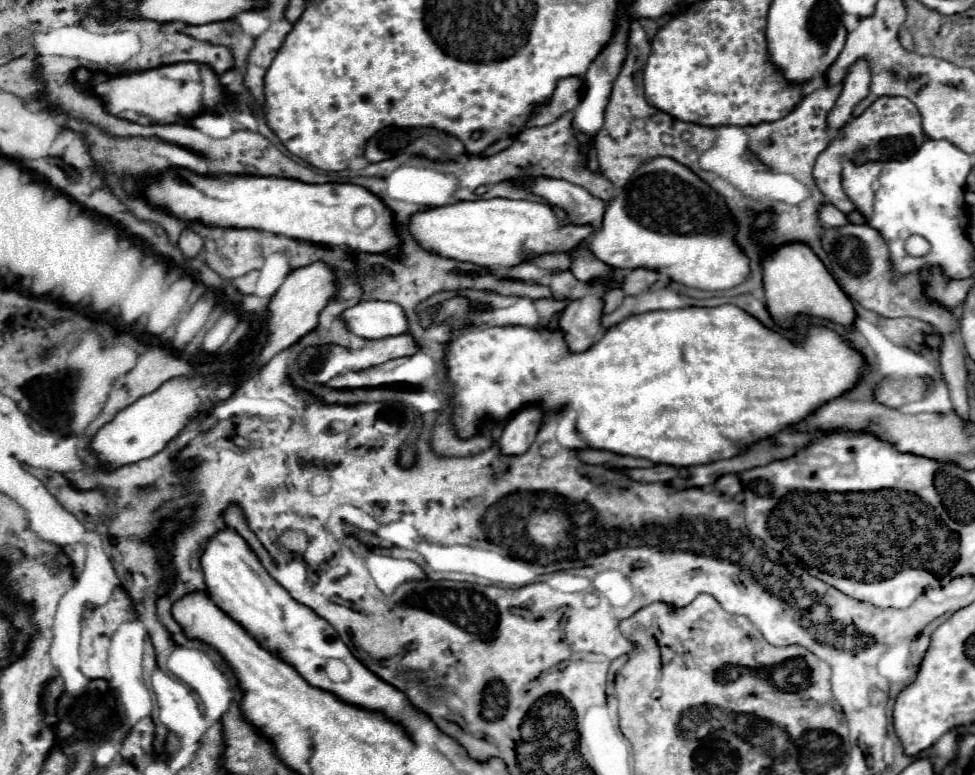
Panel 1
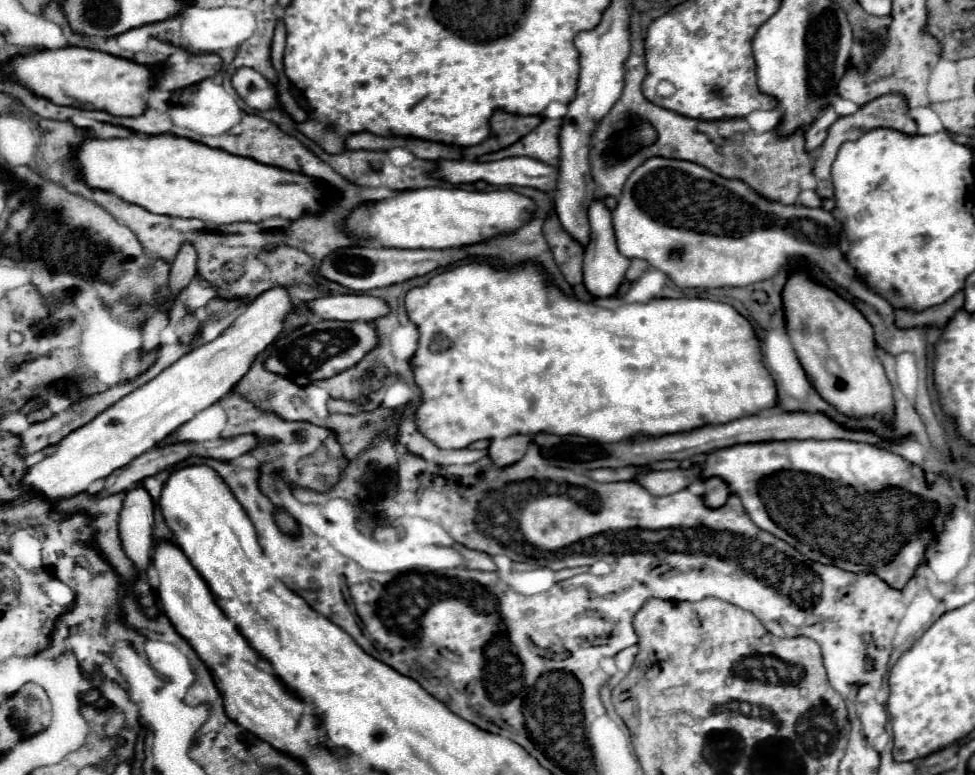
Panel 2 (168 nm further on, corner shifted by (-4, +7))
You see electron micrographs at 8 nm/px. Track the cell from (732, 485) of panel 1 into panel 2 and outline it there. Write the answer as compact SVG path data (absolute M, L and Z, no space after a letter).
M709 477L709 479L705 479L703 483L705 483L705 487L707 487L705 501L707 501L707 505L711 505L711 507L721 507L721 505L727 501L727 497L731 495L729 485L727 485L723 479L719 479L719 477Z

